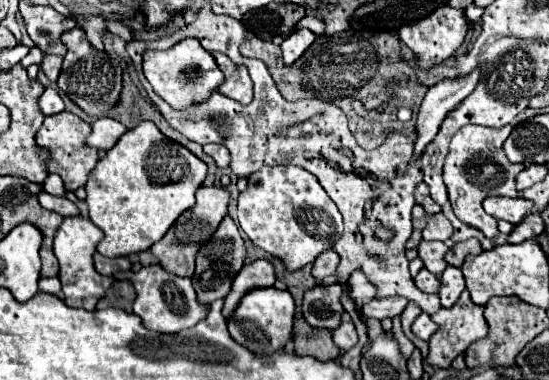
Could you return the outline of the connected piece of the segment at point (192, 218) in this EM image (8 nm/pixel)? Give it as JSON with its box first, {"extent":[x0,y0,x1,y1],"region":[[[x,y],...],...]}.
{"extent":[151,186,229,278],"region":[[[201,186],[197,190],[195,206],[185,210],[175,220],[175,224],[167,230],[167,234],[159,242],[155,242],[151,246],[151,254],[159,260],[163,270],[167,270],[171,274],[177,274],[177,276],[189,276],[189,278],[193,276],[193,272],[195,272],[195,254],[199,252],[199,248],[217,230],[219,222],[227,214],[227,204],[229,204],[229,192],[225,188],[219,188],[219,186]]]}

